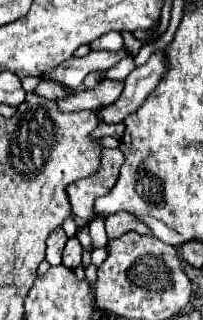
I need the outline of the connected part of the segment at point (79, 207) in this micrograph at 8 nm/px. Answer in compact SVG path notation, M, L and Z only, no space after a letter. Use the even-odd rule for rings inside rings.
M102 149L102 163L100 169L82 181L76 181L68 187L68 197L72 203L74 217L80 223L92 221L94 201L102 195L106 195L114 183L118 181L122 165L122 153L120 149Z

